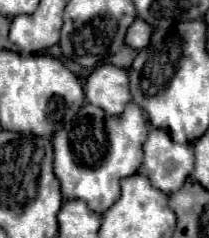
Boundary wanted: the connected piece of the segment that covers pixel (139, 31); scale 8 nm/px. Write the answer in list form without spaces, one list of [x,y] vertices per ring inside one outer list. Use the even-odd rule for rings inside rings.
[[[137,18],[137,20],[129,26],[125,42],[127,42],[131,48],[141,50],[143,46],[147,46],[147,42],[149,42],[149,38],[151,38],[151,32],[153,32],[153,28],[151,28],[147,22],[143,22],[143,18]]]

